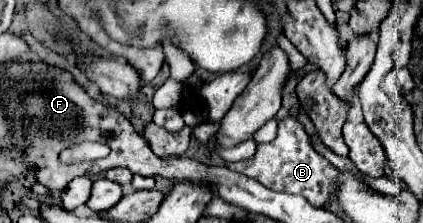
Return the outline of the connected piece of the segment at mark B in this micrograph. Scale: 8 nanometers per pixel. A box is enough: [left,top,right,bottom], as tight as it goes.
[226,118,340,206]

